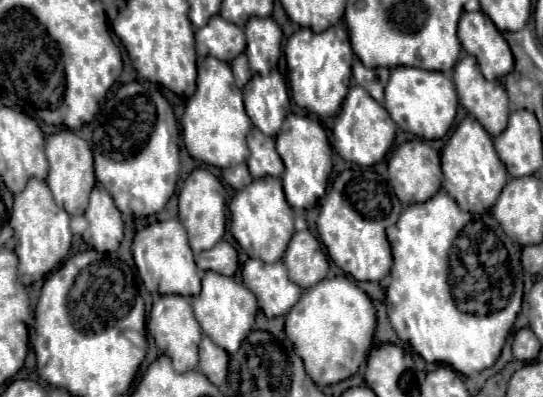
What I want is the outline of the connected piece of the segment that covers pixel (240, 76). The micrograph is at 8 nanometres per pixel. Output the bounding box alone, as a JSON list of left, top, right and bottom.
[230,53,252,89]

